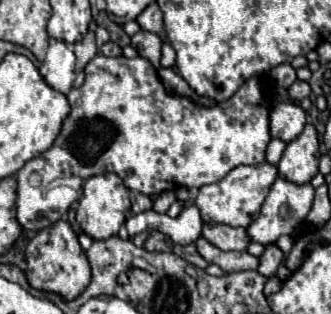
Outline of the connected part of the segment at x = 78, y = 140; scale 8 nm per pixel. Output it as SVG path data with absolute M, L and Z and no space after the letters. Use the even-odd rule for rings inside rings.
M96 56L84 68L86 80L80 88L74 88L66 94L72 112L62 124L62 132L54 140L52 148L40 154L38 158L24 164L18 170L18 200L16 200L16 218L22 228L26 230L42 230L52 224L48 218L48 202L44 198L44 188L48 182L64 176L80 176L86 180L88 176L114 172L118 174L124 184L146 196L158 196L166 190L176 190L178 186L186 188L202 188L206 184L214 184L222 180L232 168L248 164L258 166L266 162L266 148L270 142L268 132L268 104L264 100L260 80L254 76L246 80L240 90L226 102L216 104L214 108L204 108L200 104L192 104L188 98L170 96L162 86L156 70L148 60L136 58L108 58Z

